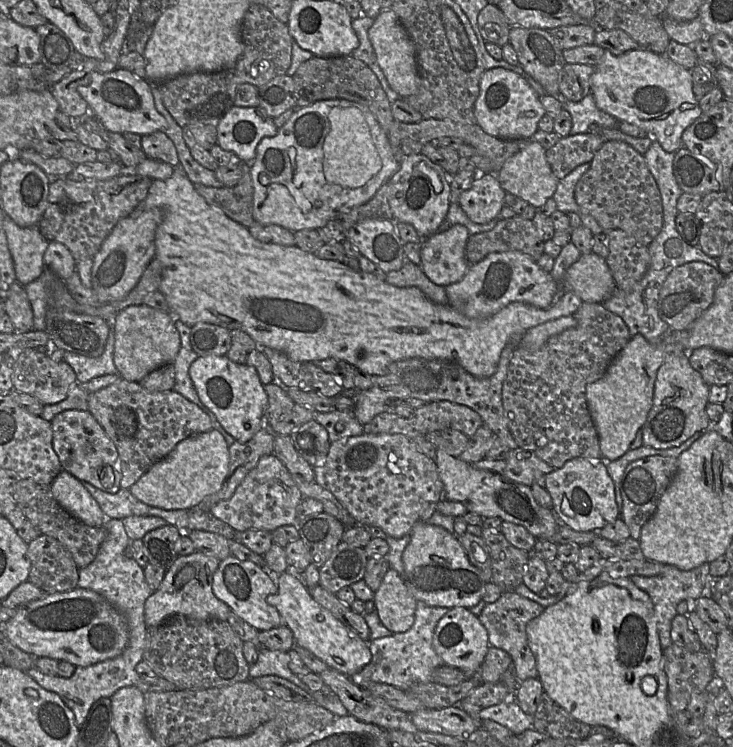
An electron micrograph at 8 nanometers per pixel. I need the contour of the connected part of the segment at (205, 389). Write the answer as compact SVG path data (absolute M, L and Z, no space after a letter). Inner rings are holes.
M199 356L190 366L190 377L202 403L216 416L223 428L238 442L248 442L261 428L265 427L265 412L268 396L255 367L238 364L224 356Z

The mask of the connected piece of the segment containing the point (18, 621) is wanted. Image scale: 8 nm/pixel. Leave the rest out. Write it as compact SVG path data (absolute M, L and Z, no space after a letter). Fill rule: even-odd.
M76 587L75 589L67 592L46 594L44 597L30 601L16 608L15 614L8 619L2 626L1 630L9 641L20 650L36 657L53 658L55 660L64 660L73 664L75 667L87 667L101 661L112 659L120 655L126 648L129 641L129 629L124 617L101 595L90 590Z

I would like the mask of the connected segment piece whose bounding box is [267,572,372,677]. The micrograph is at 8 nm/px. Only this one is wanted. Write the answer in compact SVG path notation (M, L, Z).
M282 573L278 580L278 592L267 597L267 602L279 612L283 625L293 633L295 645L303 647L332 668L348 677L371 662L372 654L368 642L352 632L329 610L317 603L308 587L297 574Z

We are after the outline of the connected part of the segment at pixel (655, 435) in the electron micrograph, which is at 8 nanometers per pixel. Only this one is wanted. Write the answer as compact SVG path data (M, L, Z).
M683 351L667 353L657 371L653 404L641 428L643 445L656 449L677 447L696 432L711 428L711 422L706 414L709 387L701 374L691 366L687 353Z

